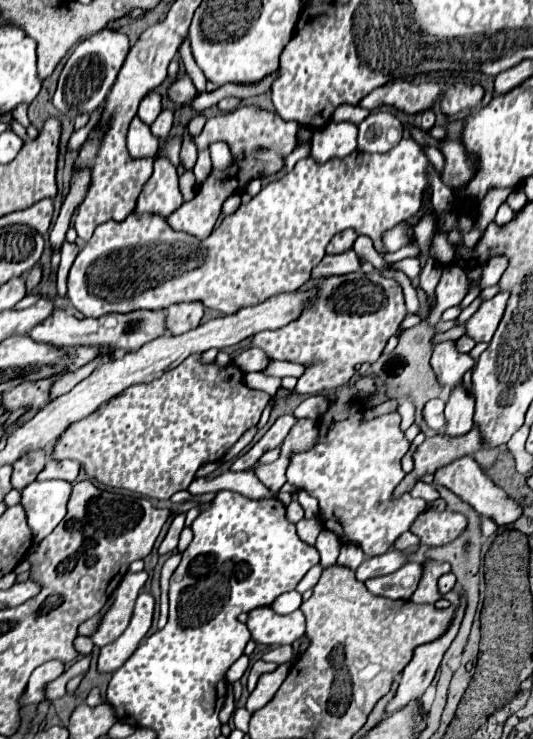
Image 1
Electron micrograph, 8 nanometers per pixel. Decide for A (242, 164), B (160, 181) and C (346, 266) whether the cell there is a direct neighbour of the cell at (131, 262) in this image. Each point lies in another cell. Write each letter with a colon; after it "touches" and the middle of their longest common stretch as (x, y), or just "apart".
A: touches (189, 233)
B: touches (150, 214)
C: touches (316, 265)

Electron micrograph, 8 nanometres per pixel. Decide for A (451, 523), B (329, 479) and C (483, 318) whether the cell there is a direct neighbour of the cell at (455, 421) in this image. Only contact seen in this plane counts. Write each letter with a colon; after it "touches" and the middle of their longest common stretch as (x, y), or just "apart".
A: apart
B: apart
C: apart

